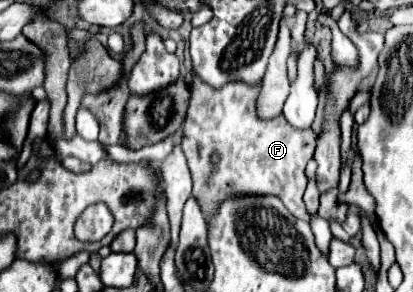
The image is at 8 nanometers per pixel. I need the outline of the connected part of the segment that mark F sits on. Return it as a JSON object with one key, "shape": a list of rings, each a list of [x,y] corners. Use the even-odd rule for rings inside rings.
{"shape":[[[196,75],[190,85],[192,97],[188,107],[188,117],[184,123],[182,151],[188,159],[194,189],[192,195],[204,205],[202,209],[216,209],[216,205],[228,195],[276,195],[288,207],[288,211],[308,221],[308,213],[302,201],[306,189],[304,169],[314,155],[316,135],[312,129],[294,129],[282,115],[264,121],[256,115],[256,97],[260,87],[250,87],[244,83],[228,83],[222,89],[214,89],[200,81]],[[210,153],[220,153],[218,171],[212,175],[212,185],[206,185],[208,157]]]}

